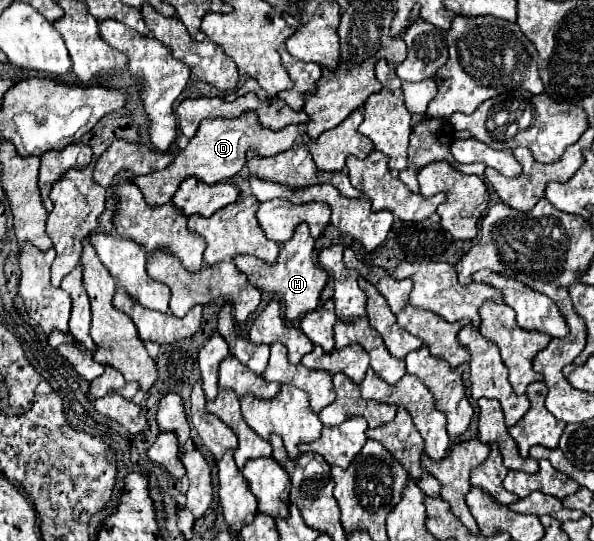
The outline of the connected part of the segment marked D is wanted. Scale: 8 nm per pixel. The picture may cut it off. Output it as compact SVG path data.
M244 112L238 118L212 118L212 120L204 120L198 126L196 136L188 142L188 146L184 150L180 150L176 154L172 164L168 164L164 170L156 170L146 176L134 176L132 182L144 192L148 206L164 206L172 200L178 186L186 178L196 176L200 182L206 182L206 184L224 182L242 170L242 166L246 164L248 150L258 152L258 156L260 154L270 156L270 154L278 152L278 146L282 146L282 142L276 144L274 132L262 128L258 124L256 114L252 114L252 112Z

